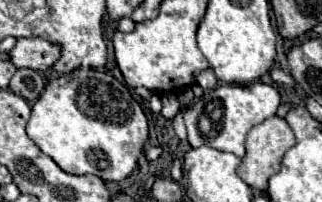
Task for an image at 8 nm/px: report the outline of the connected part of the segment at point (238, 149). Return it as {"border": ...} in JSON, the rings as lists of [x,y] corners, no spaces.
{"border":[[[260,81],[248,83],[248,85],[228,85],[226,83],[212,91],[204,91],[204,95],[198,101],[190,103],[184,113],[184,121],[188,129],[188,143],[190,147],[208,145],[218,151],[228,151],[238,157],[244,157],[246,133],[254,125],[272,117],[278,105],[280,105],[280,93],[274,87],[264,85]]]}

